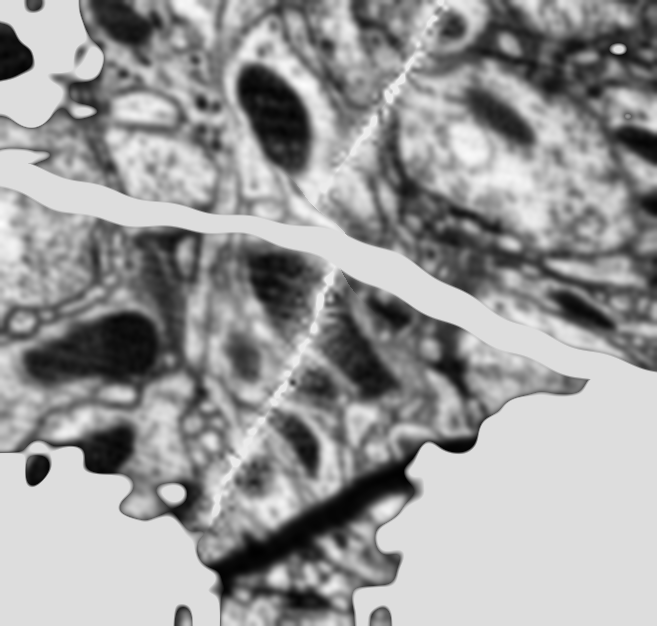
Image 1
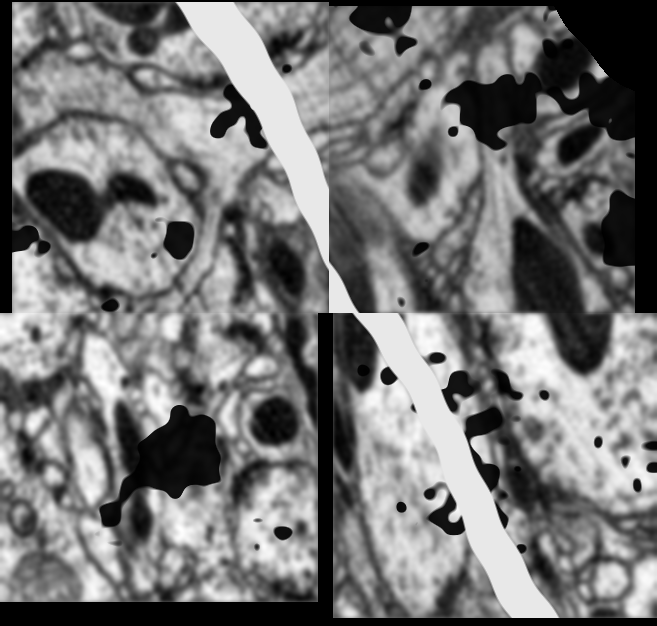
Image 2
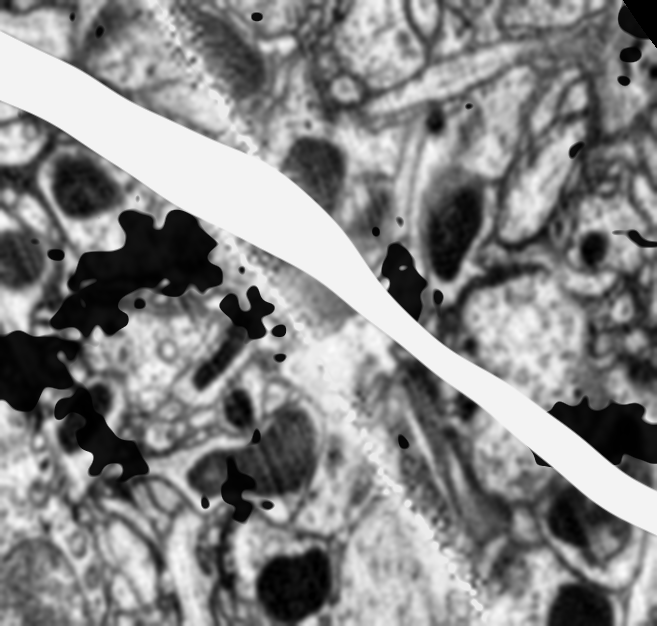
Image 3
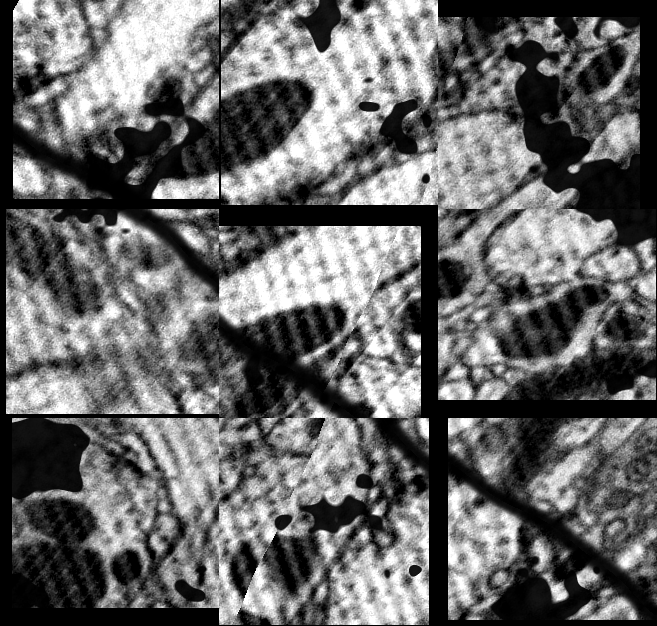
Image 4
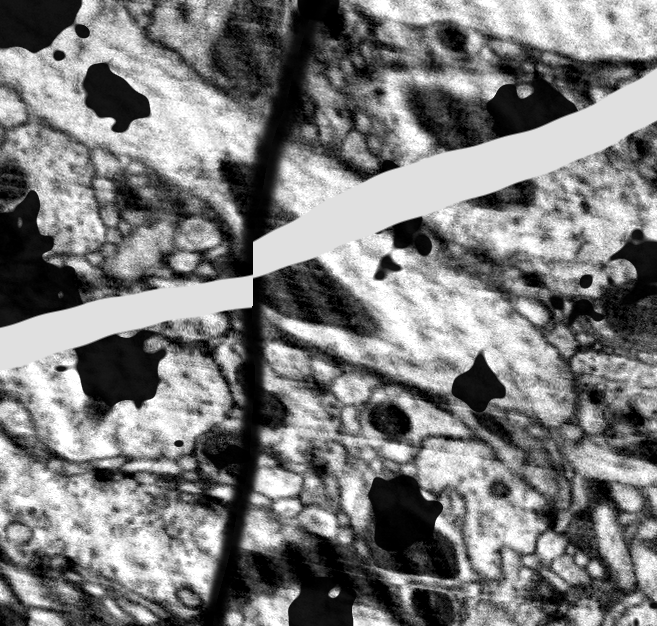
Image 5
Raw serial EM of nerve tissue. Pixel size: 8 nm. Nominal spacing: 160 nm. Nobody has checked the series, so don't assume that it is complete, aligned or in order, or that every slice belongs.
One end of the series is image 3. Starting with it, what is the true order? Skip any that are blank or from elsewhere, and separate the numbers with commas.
3, 1, 2, 4, 5

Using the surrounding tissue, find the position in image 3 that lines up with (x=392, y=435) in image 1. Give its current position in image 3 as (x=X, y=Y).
(x=294, y=404)

